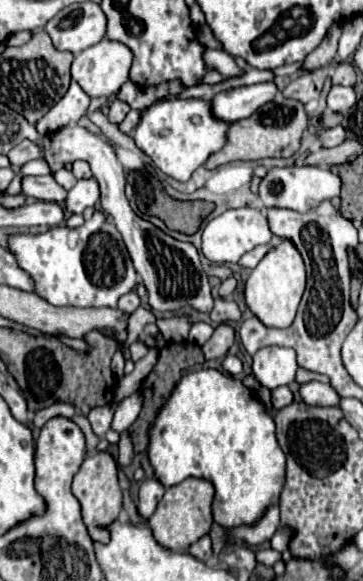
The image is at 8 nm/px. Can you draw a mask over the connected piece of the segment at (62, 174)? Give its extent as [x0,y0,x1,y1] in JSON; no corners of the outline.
[53,168,77,190]

